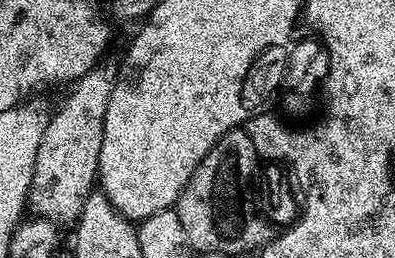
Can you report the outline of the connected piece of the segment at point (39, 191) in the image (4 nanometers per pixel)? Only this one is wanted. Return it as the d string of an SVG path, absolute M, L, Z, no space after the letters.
M102 62L83 74L68 89L69 97L61 109L50 115L43 130L43 138L35 156L34 174L29 187L28 211L44 218L54 226L76 225L77 215L83 210L89 193L98 183L99 150L103 150L103 126L107 118L107 102L117 84L118 65Z

